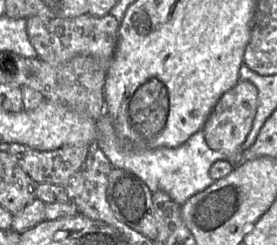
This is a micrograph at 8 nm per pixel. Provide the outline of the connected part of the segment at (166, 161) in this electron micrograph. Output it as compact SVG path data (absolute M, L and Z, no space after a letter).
M106 111L96 121L96 146L104 152L113 167L135 174L152 193L163 191L179 205L212 185L214 180L209 174L210 167L218 160L227 159L225 154L209 148L202 129L179 147L134 150L122 143Z

